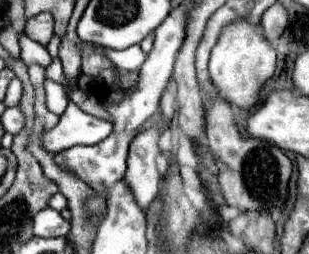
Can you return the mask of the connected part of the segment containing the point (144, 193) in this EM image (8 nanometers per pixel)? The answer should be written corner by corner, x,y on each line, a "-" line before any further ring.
157,124
147,132
135,136
129,146
127,172
123,176
123,182
133,192
133,198
141,210
147,210
147,206
159,194
161,172
157,166
157,158
161,156
161,150
157,148
157,140
163,130
167,130
167,126

